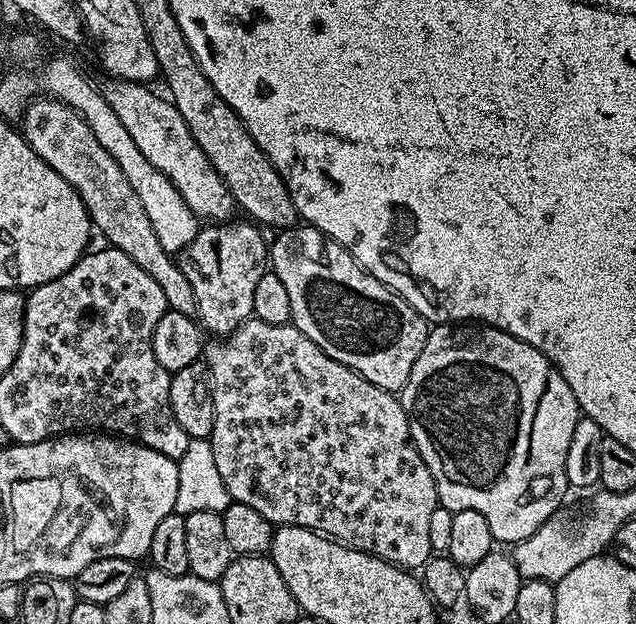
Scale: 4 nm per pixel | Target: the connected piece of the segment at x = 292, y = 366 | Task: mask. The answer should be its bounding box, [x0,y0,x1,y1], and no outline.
[202,317,438,572]

